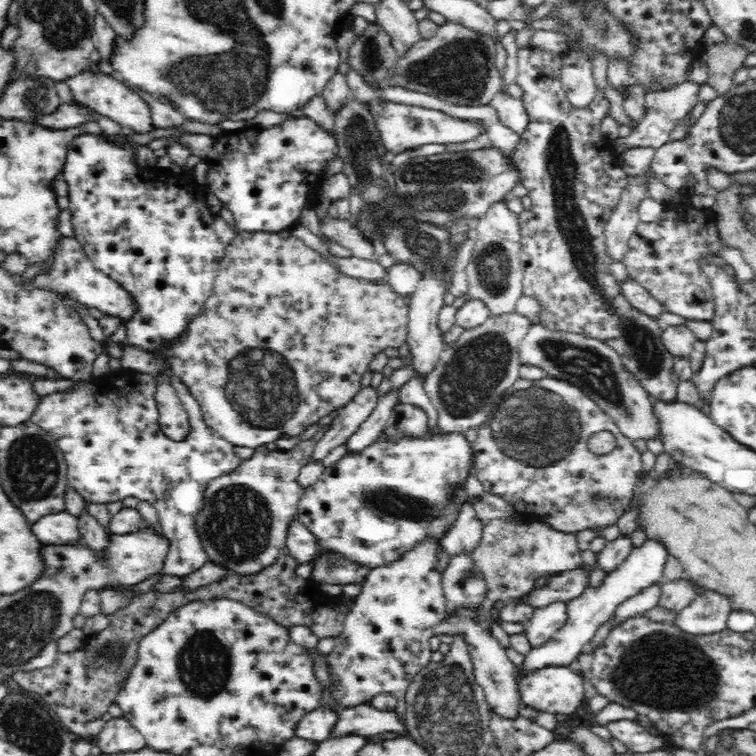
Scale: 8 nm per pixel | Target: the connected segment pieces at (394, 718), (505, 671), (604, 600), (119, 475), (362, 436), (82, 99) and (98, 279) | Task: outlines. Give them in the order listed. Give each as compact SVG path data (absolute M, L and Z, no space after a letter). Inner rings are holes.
M358 704L338 713L338 720L331 726L327 738L342 738L348 734L372 737L384 732L394 732L397 736L406 734L405 720L395 711L378 710L372 705Z
M464 605L455 611L447 613L434 628L434 634L448 634L464 639L473 665L473 674L476 683L483 689L485 700L492 711L505 718L516 718L521 698L516 685L515 666L506 656L506 649L501 642L492 635L491 629L486 629L488 624L480 617L480 605Z
M646 539L642 546L630 551L626 560L616 570L606 573L600 586L588 586L580 596L565 603L567 608L565 625L558 629L553 638L550 638L541 648L532 649L525 656L522 668L520 668L523 670L523 674L534 670L534 668L544 668L544 666L569 667L570 664L574 663L576 658L586 650L598 628L608 621L622 601L638 594L643 588L664 581L662 570L668 555L668 551L659 542Z
M120 369L105 377L74 380L67 391L42 395L29 416L29 421L55 440L67 464L67 482L84 500L106 504L134 496L153 505L159 516L162 535L169 542L163 562L164 574L189 575L209 560L196 526L198 512L204 508L204 494L208 483L236 468L241 458L234 451L234 445L216 434L203 421L195 398L173 374L170 375L169 385L174 387L187 410L192 428L189 428L188 434L179 441L166 436L158 423L158 405L154 397L156 384L155 377L150 373Z
M391 390L379 396L378 402L371 410L371 413L346 439L344 446L348 449L348 454L360 452L360 450L364 450L364 448L382 438L387 420L397 402L397 390Z
M90 68L81 70L76 76L69 78L66 84L72 90L72 96L77 103L88 105L91 110L108 116L122 127L138 129L148 133L148 129L152 128L151 114L148 104L140 98L138 92L130 90L129 84L120 79L112 78L110 74L104 72L92 72Z
M60 236L53 250L55 250L53 252L55 258L52 262L52 270L48 274L38 274L33 279L36 287L52 289L53 292L59 292L63 297L67 294L77 303L86 305L88 309L96 308L104 315L115 316L124 321L139 312L139 304L135 296L122 287L118 281L96 268L74 236Z

